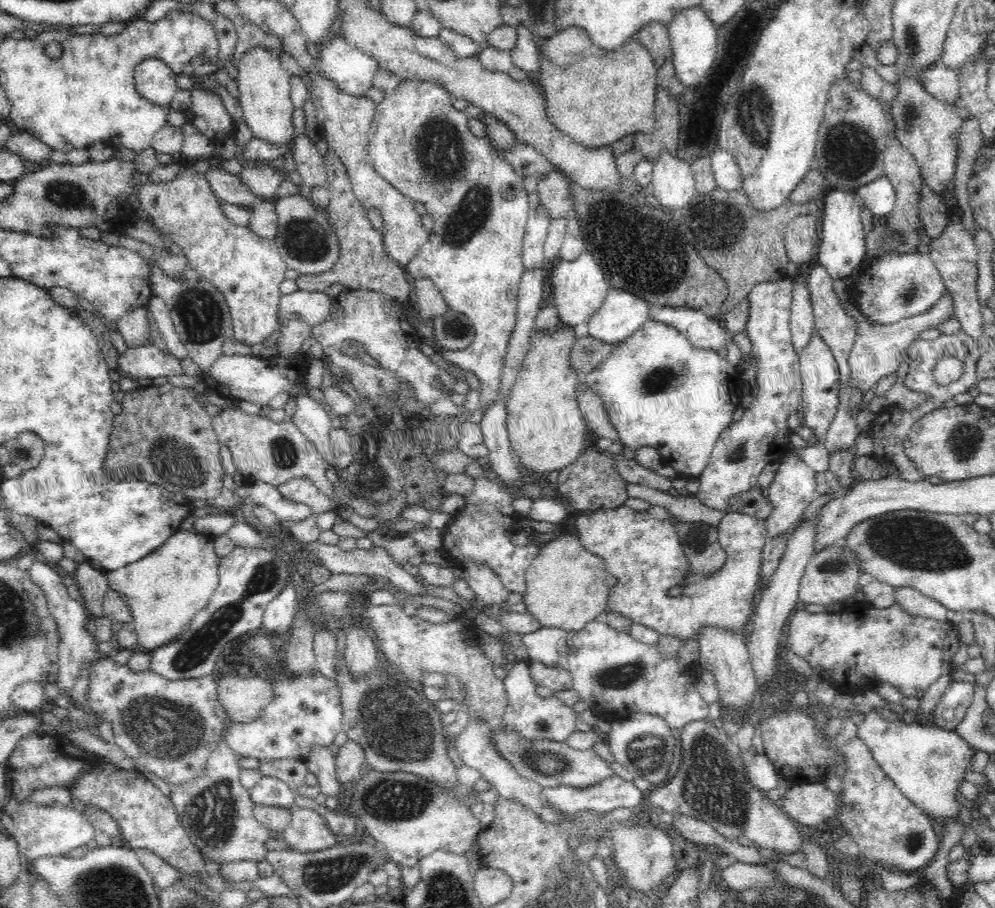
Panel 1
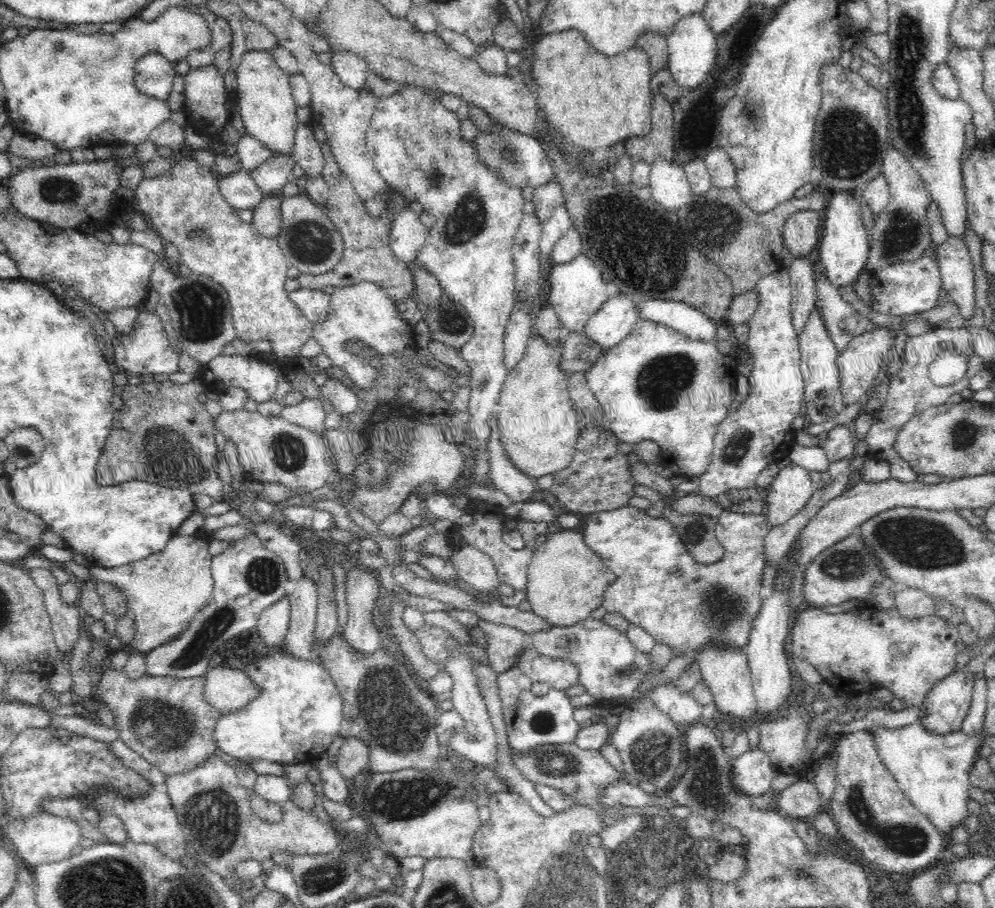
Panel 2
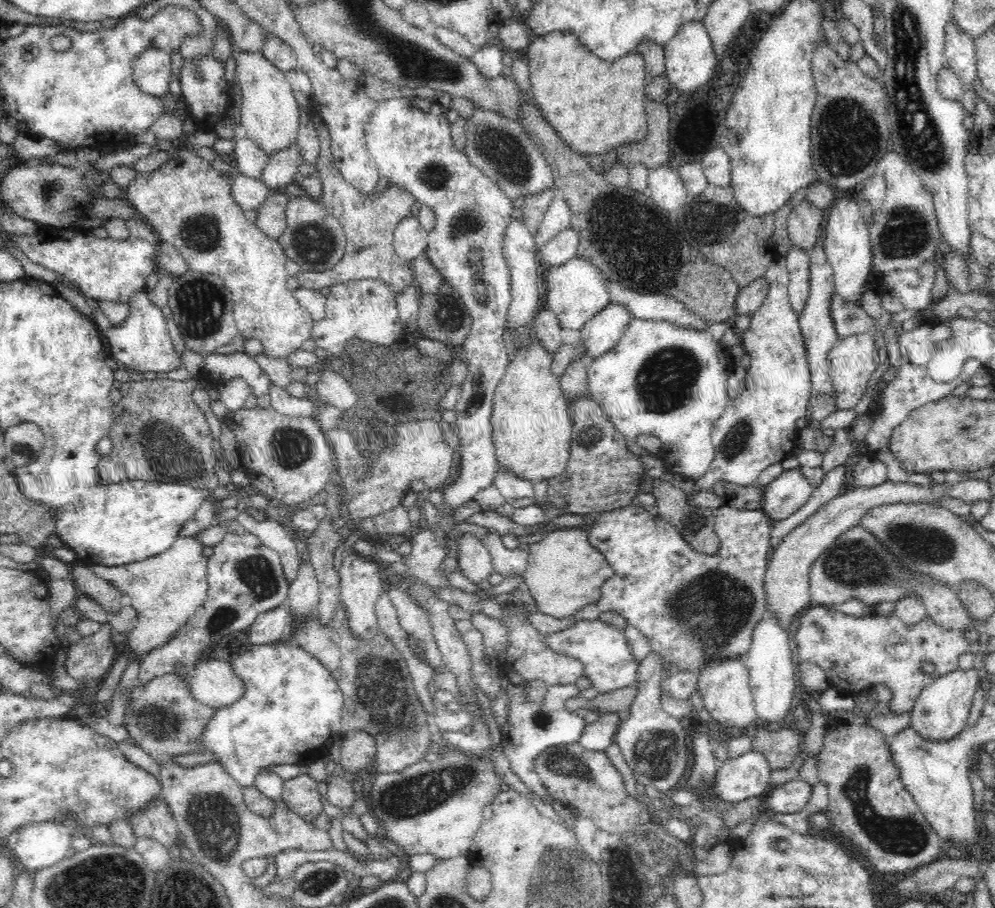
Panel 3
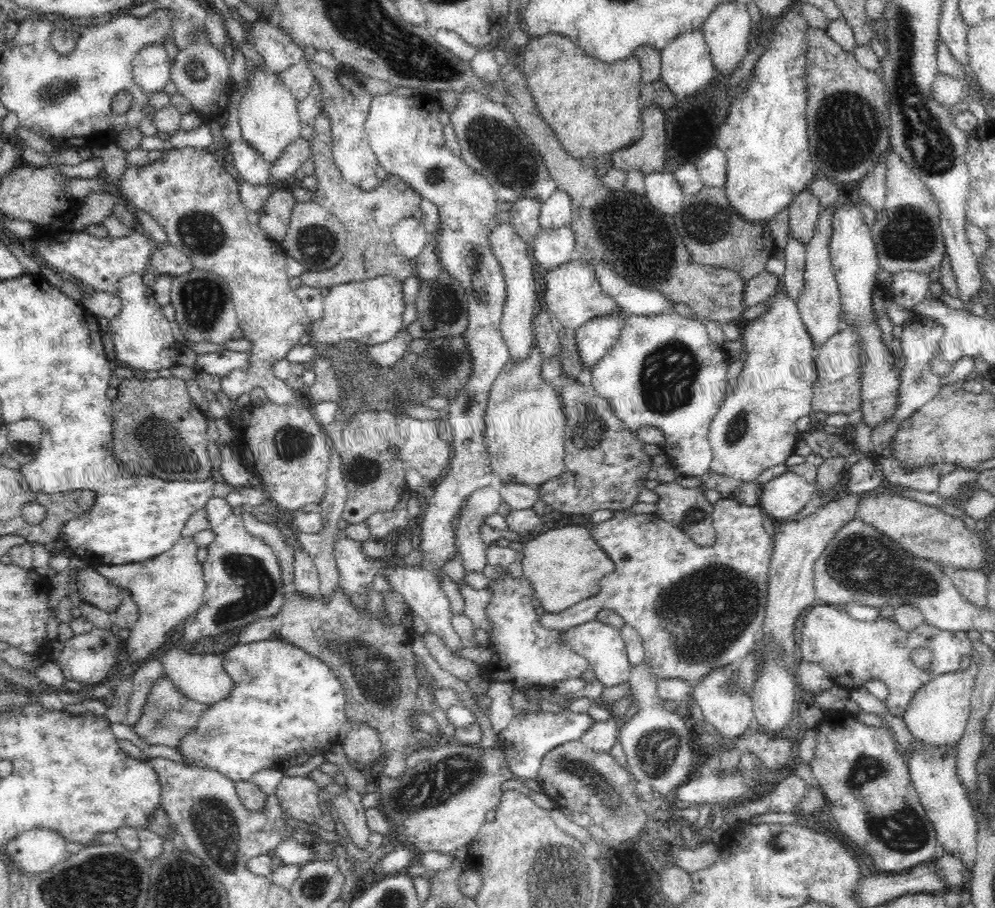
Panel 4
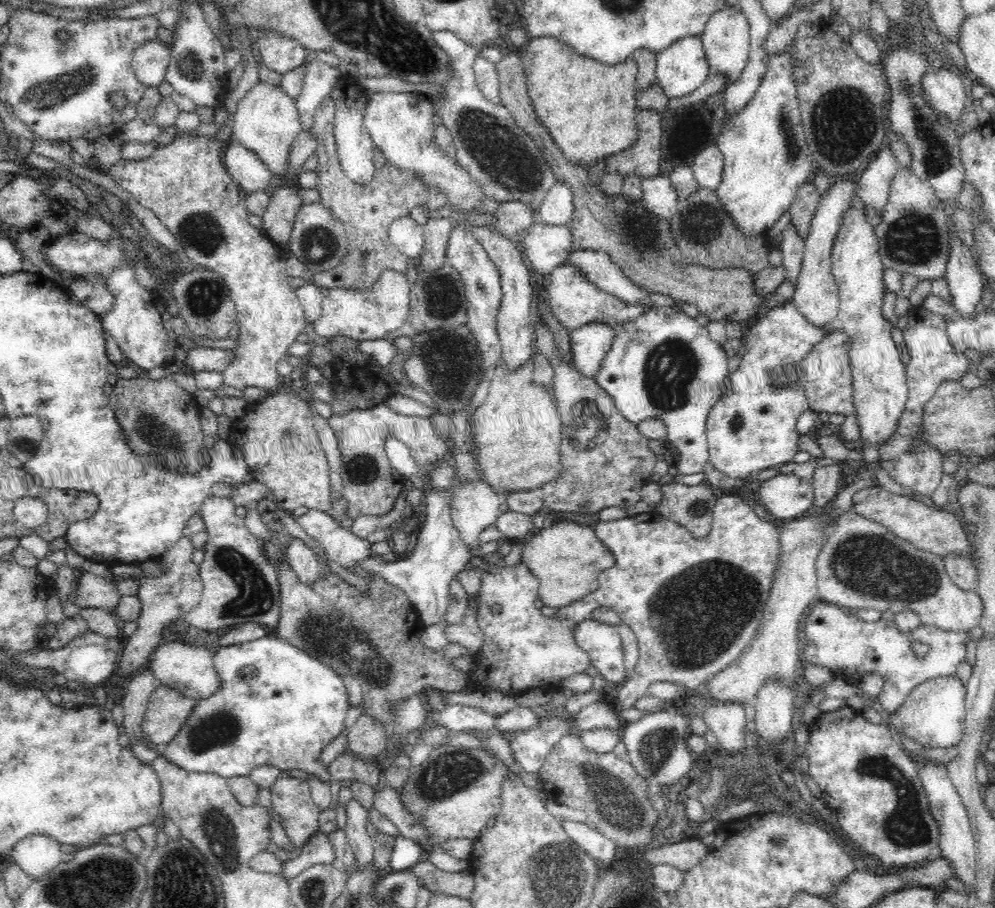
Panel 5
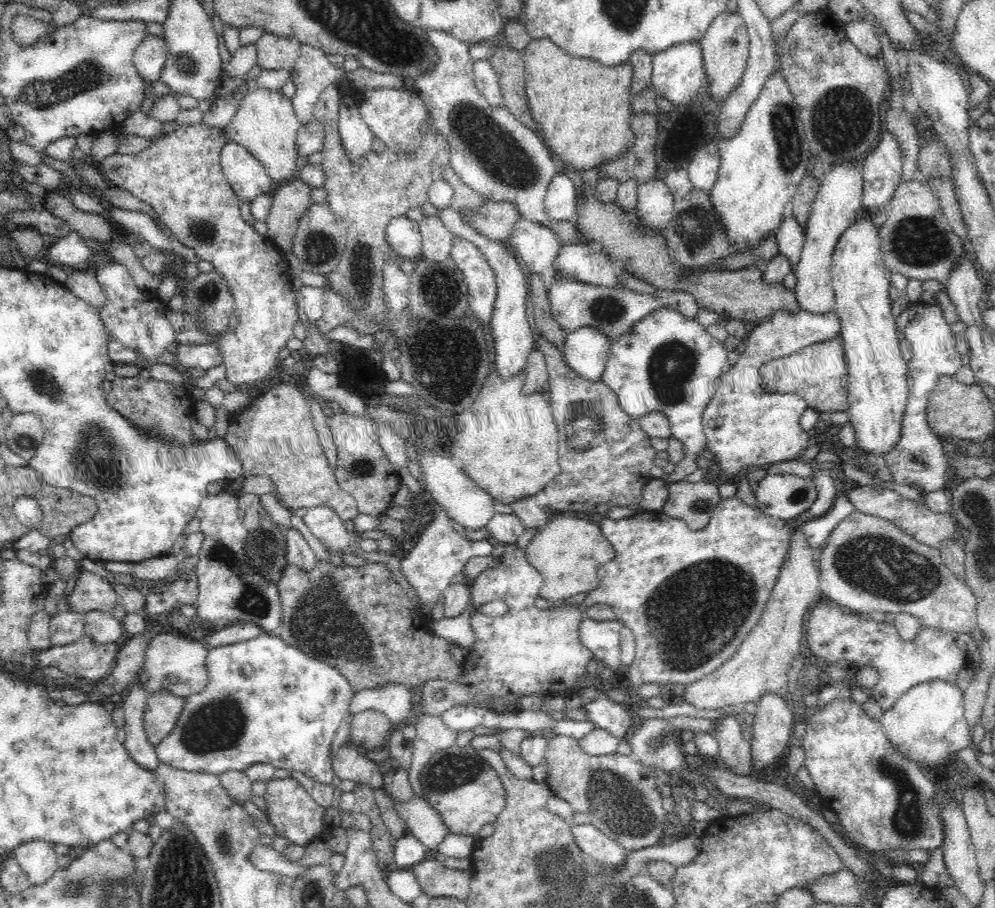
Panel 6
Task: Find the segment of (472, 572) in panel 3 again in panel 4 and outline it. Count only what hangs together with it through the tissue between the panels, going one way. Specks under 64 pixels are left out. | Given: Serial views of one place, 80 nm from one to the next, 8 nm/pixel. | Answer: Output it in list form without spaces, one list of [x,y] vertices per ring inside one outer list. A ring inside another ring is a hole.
[[[490,485],[472,492],[458,508],[461,517],[457,521],[459,555],[466,573],[482,572],[488,561],[489,546],[480,539],[479,528],[484,518],[496,513],[502,504],[501,494]]]

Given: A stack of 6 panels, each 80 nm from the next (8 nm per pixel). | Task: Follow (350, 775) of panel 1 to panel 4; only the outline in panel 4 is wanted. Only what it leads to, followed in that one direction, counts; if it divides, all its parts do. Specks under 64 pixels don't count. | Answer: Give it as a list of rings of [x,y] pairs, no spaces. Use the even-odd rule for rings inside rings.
[[[366,723],[350,728],[340,743],[345,757],[354,765],[362,767],[367,762],[377,762],[383,758],[379,733]]]

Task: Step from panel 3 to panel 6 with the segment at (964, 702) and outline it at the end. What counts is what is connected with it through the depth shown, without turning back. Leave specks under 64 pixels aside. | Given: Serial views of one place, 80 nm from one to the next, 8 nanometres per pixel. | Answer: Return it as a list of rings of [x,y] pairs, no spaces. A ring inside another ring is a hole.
[[[932,680],[914,686],[898,698],[893,708],[883,713],[879,722],[890,743],[924,772],[940,764],[950,764],[945,761],[946,757],[950,758],[954,752],[972,746],[972,734],[965,716],[964,696],[962,690],[951,682]]]

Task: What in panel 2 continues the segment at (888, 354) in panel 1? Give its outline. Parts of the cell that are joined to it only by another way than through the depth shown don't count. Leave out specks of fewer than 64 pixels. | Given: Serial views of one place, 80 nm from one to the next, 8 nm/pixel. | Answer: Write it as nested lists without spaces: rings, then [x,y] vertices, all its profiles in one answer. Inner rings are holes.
[[[908,315],[903,319],[898,326],[898,329],[890,331],[886,327],[876,327],[875,329],[868,330],[860,333],[858,336],[854,336],[850,342],[848,342],[848,348],[844,348],[842,352],[838,352],[836,356],[836,365],[838,365],[838,375],[840,375],[840,390],[842,391],[842,401],[844,406],[861,401],[864,398],[866,391],[872,386],[872,381],[875,380],[876,375],[880,373],[880,369],[890,364],[890,358],[888,358],[888,350],[894,346],[894,340],[897,336],[902,334],[902,330],[914,322],[919,320],[918,316]]]

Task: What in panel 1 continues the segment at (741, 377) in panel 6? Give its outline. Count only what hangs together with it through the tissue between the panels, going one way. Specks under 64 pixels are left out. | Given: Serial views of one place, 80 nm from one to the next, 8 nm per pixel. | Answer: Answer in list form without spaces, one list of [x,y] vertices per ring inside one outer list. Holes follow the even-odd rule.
[[[783,275],[778,280],[760,282],[750,291],[750,316],[746,323],[746,334],[751,342],[751,354],[756,358],[757,382],[754,384],[758,390],[753,392],[752,406],[744,410],[739,421],[728,424],[728,428],[722,432],[714,446],[712,455],[703,473],[698,477],[698,485],[693,489],[694,495],[702,504],[723,513],[730,512],[730,500],[739,496],[740,492],[746,492],[756,488],[758,476],[764,470],[766,464],[780,462],[781,458],[790,453],[791,444],[789,438],[793,436],[788,427],[788,416],[797,412],[798,404],[801,404],[803,393],[803,380],[800,372],[799,356],[794,350],[791,339],[791,305],[793,304],[792,277]]]

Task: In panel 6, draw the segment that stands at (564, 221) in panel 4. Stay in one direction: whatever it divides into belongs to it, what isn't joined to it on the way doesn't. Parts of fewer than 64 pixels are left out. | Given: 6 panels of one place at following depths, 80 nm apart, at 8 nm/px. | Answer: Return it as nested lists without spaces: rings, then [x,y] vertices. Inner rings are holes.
[[[557,174],[547,187],[544,207],[548,218],[561,222],[560,220],[575,221],[578,203],[576,201],[576,187],[570,177]]]

